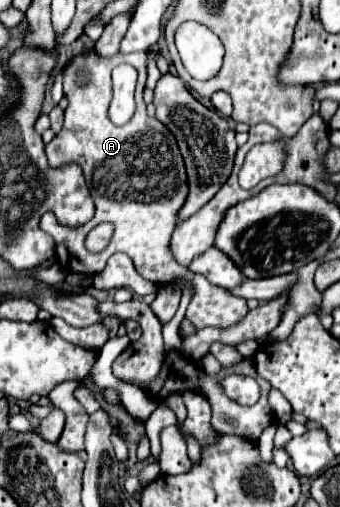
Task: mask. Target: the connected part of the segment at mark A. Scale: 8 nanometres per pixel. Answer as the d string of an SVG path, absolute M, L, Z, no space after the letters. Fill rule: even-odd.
M90 49L90 53L94 53L94 57L88 57L88 61L86 51L76 55L72 65L64 71L64 93L68 97L68 107L64 111L64 125L60 133L46 145L46 155L52 167L74 161L84 169L90 195L96 203L96 215L92 217L92 223L70 229L58 225L52 213L44 213L40 217L40 229L52 235L56 243L56 257L58 251L68 253L68 273L92 277L104 269L110 255L114 255L116 251L124 251L134 261L136 271L156 285L170 283L180 277L186 277L194 283L196 293L188 305L186 317L198 329L228 329L240 323L248 313L246 301L242 301L240 297L230 297L226 289L214 287L204 277L190 273L186 267L178 265L170 253L170 235L180 223L178 207L182 207L182 201L186 201L188 183L184 161L174 135L160 121L148 119L146 115L146 105L142 101L142 89L146 83L146 53L114 57L102 57L94 49ZM120 63L130 63L138 71L138 83L134 93L136 111L128 123L114 125L108 117L108 105L112 101L110 73ZM80 71L88 73L88 81L82 85L78 83ZM98 223L112 223L114 235L104 251L90 253L84 245L84 239Z

